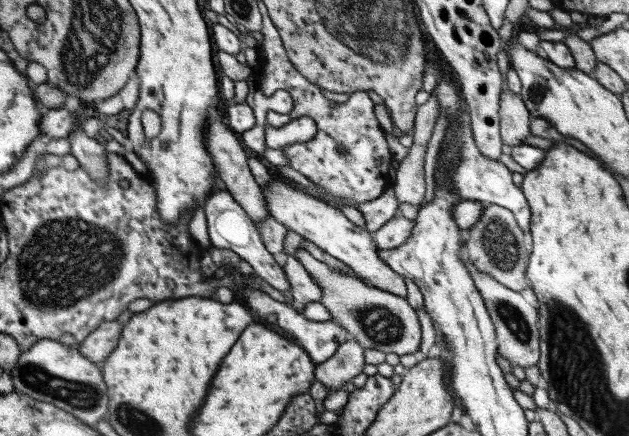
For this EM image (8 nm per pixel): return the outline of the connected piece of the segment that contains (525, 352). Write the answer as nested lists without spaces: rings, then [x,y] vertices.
[[[462,256],[464,266],[468,268],[478,292],[484,296],[486,302],[486,310],[490,314],[490,320],[494,324],[494,332],[496,332],[496,344],[498,344],[498,356],[508,360],[512,366],[520,366],[520,368],[530,368],[530,366],[538,366],[540,360],[540,334],[538,334],[538,310],[534,310],[530,304],[526,304],[526,300],[506,288],[500,286],[494,278],[490,278],[488,274],[478,272],[468,260],[466,256]]]

